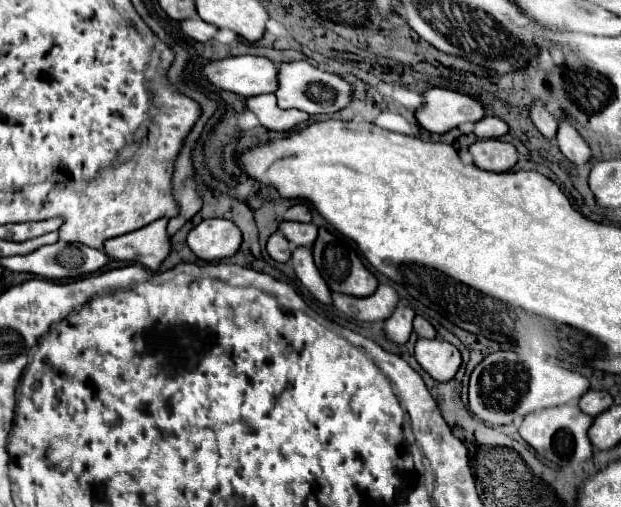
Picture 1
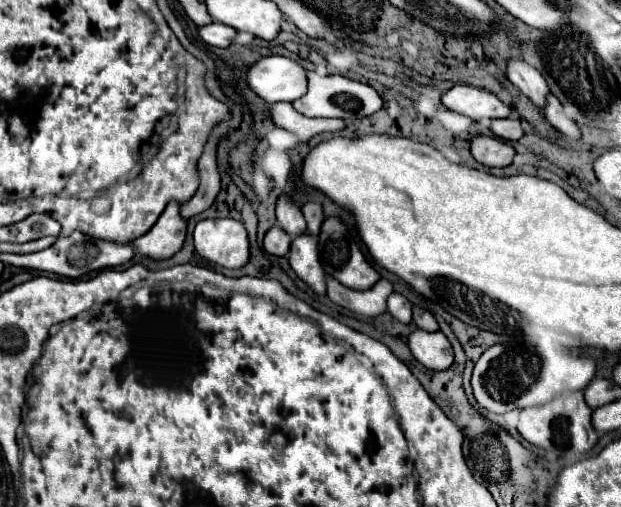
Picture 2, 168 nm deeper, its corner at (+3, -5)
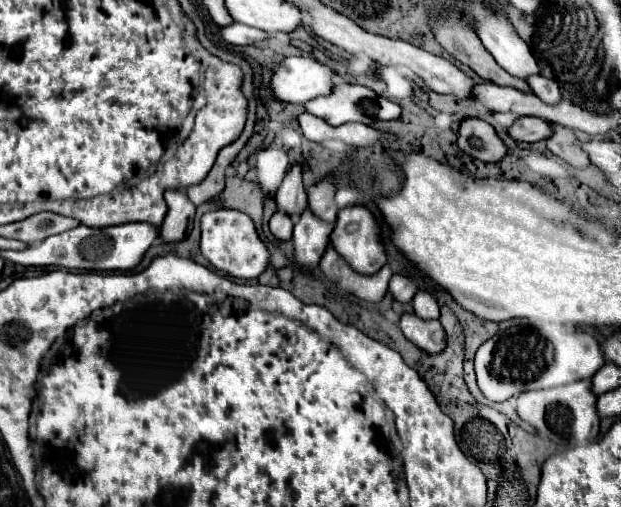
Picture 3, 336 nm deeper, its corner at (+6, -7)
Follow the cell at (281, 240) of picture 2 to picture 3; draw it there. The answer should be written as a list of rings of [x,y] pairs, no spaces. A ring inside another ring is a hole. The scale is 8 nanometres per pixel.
[[[277,211],[269,221],[269,229],[271,229],[271,235],[277,237],[279,241],[289,241],[293,233],[293,221],[289,215]]]

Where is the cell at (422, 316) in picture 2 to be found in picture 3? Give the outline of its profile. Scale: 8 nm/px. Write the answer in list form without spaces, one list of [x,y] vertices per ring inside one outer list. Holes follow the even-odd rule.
[[[419,291],[413,301],[413,311],[417,317],[421,319],[439,319],[439,307],[437,307],[437,301],[433,299],[433,295],[429,295],[427,291]]]

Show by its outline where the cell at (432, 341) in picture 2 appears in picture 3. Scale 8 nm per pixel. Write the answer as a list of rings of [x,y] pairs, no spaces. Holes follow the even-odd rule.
[[[403,315],[399,323],[403,335],[427,355],[439,355],[445,347],[445,331],[439,321],[423,321],[417,315]]]

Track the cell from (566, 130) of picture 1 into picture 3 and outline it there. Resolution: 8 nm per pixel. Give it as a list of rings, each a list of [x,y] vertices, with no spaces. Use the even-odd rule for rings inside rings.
[[[531,75],[527,79],[529,87],[533,89],[533,93],[543,101],[543,103],[559,103],[561,101],[561,93],[559,93],[559,87],[553,79],[545,79],[543,75]]]

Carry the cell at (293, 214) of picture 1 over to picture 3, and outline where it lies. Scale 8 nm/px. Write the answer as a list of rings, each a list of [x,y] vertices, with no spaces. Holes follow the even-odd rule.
[[[323,179],[321,183],[307,189],[309,209],[311,211],[315,209],[313,215],[317,215],[321,221],[335,223],[335,219],[337,219],[337,207],[333,201],[333,195],[335,195],[335,187],[331,185],[329,179]]]

